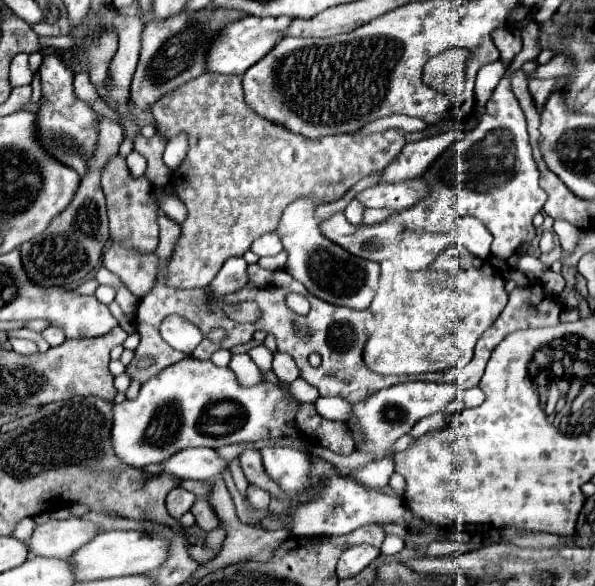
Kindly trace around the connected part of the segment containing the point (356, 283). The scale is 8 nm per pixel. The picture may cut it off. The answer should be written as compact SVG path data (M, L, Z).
M300 198L294 200L282 214L282 220L276 228L284 250L288 252L288 260L284 270L292 274L296 280L300 280L314 296L320 300L340 304L340 306L352 306L352 308L368 308L376 290L378 290L378 276L380 276L380 264L370 260L360 260L352 254L348 254L340 246L322 246L322 232L320 232L320 218L316 216L316 208L320 202L314 198Z

